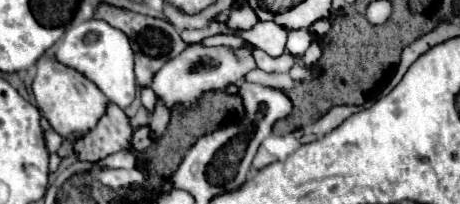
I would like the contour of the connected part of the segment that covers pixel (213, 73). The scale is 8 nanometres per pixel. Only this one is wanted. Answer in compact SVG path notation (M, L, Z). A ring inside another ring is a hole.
M199 43L189 45L181 55L167 61L153 77L153 91L165 101L171 109L175 103L191 105L201 93L223 89L229 83L239 81L247 71L255 69L255 61L249 49L231 49L231 47L201 47Z

